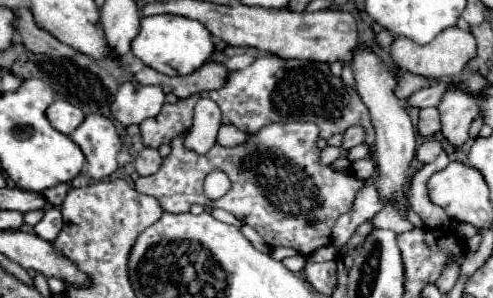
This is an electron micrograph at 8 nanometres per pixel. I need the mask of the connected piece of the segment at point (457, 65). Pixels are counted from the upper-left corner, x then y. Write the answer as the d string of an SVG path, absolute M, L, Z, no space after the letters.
M448 27L428 45L418 45L406 37L396 37L396 41L390 47L390 55L402 71L408 71L412 75L420 75L426 79L448 79L448 77L460 75L468 65L468 61L476 57L476 39L470 31L464 31L460 27Z

